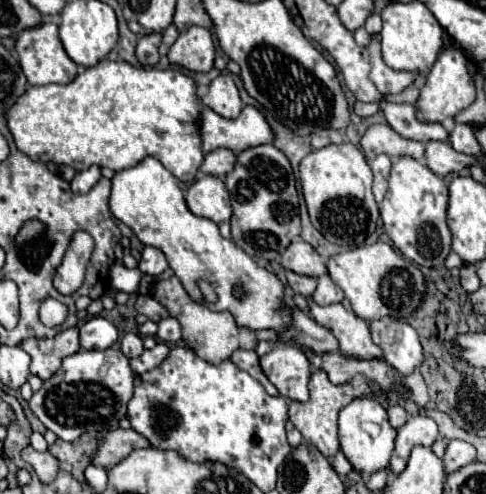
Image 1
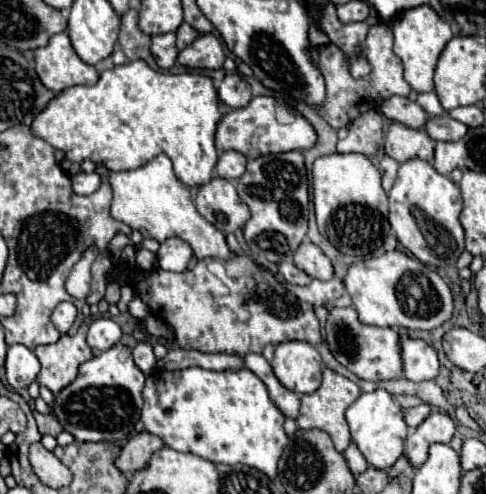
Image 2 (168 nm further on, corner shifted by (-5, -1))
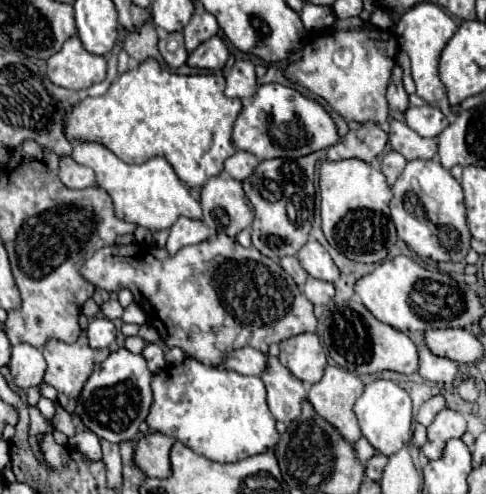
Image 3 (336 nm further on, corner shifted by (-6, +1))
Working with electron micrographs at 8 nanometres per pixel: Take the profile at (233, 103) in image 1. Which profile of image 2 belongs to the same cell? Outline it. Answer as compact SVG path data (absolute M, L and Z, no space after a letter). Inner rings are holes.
M134 60L102 70L94 86L70 86L56 94L32 120L30 132L62 150L70 162L94 160L112 172L140 168L156 154L166 154L182 184L202 186L212 178L218 160L214 148L214 130L222 116L218 98L228 108L244 108L252 94L238 72L224 76L216 96L208 76L158 72L144 60Z

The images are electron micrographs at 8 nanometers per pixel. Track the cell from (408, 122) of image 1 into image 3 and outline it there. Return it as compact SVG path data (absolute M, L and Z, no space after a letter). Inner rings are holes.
M395 64L391 72L391 82L387 86L387 102L391 110L399 110L399 112L403 112L409 106L407 92L403 90L403 68L399 64Z

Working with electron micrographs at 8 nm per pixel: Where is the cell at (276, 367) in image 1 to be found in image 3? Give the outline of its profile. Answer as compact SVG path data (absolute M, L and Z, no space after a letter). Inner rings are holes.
M303 332L291 336L283 340L279 348L281 348L279 362L285 368L289 368L301 382L315 384L323 378L327 358L315 332Z

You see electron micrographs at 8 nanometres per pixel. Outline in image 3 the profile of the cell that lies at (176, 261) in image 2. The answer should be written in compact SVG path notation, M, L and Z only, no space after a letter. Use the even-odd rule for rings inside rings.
M181 216L171 228L165 248L169 254L175 254L179 248L189 246L189 244L199 244L207 240L209 236L211 236L211 230L205 226L203 220L191 220L191 218Z

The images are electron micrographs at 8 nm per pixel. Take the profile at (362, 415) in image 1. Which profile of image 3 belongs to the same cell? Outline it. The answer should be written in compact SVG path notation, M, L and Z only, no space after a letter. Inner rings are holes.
M373 380L355 404L355 414L363 436L375 446L377 452L391 456L411 440L411 398L393 380Z

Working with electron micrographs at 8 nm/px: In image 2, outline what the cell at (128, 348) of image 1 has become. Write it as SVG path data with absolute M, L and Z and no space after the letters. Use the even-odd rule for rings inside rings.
M138 342L138 344L132 348L132 354L134 354L136 366L138 366L146 376L154 372L156 356L154 356L154 352L152 352L152 344L150 344L150 342Z

